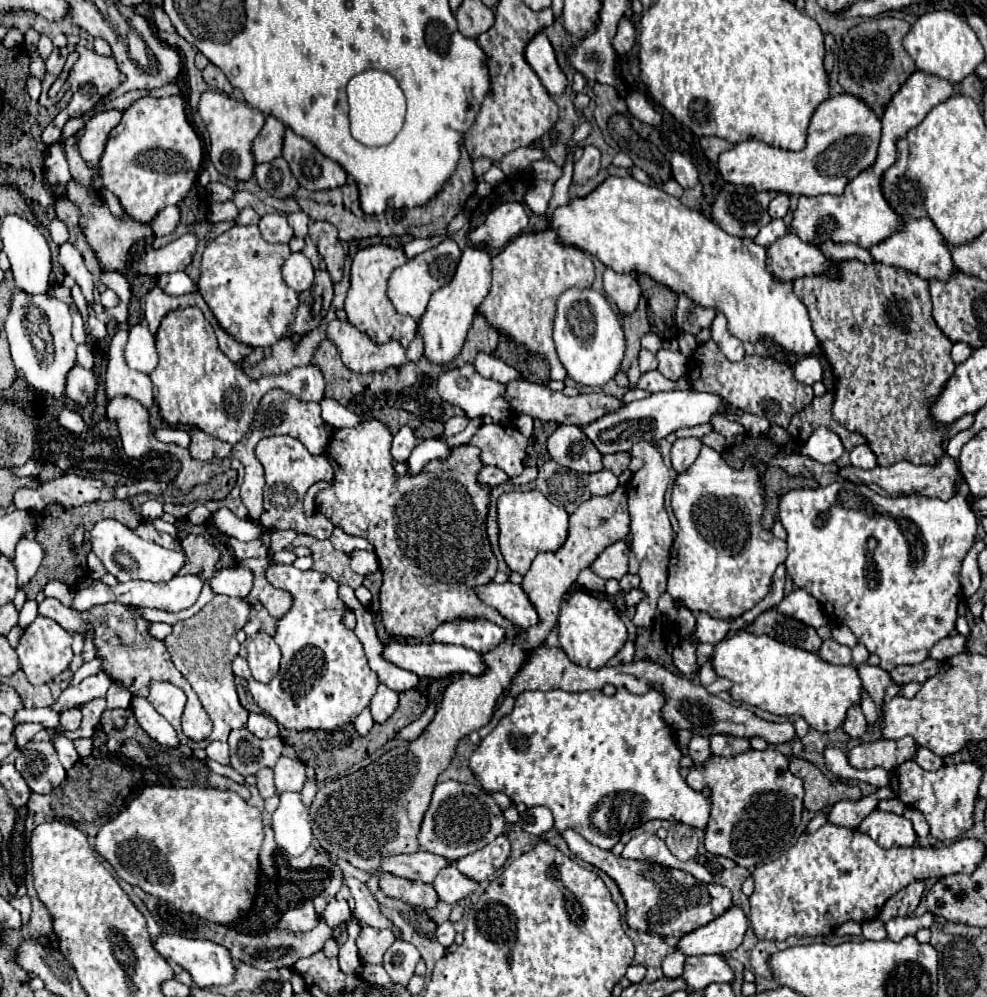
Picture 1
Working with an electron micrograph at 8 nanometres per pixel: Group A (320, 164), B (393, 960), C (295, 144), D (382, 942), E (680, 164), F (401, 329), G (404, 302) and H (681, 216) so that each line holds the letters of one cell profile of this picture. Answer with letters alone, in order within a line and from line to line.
A C
B
D
E
F
G
H

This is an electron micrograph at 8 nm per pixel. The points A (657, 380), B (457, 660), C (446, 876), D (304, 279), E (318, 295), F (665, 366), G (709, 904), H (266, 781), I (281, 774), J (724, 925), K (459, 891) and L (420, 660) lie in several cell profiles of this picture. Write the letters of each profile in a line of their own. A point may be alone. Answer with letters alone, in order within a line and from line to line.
A
B L
C K
D
E
F
G
H
I
J

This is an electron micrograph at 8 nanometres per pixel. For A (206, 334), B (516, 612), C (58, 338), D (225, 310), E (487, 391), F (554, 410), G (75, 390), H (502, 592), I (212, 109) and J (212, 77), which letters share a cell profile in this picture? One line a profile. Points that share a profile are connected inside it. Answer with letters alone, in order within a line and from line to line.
A
B H
C
D
E
F
G
I
J

